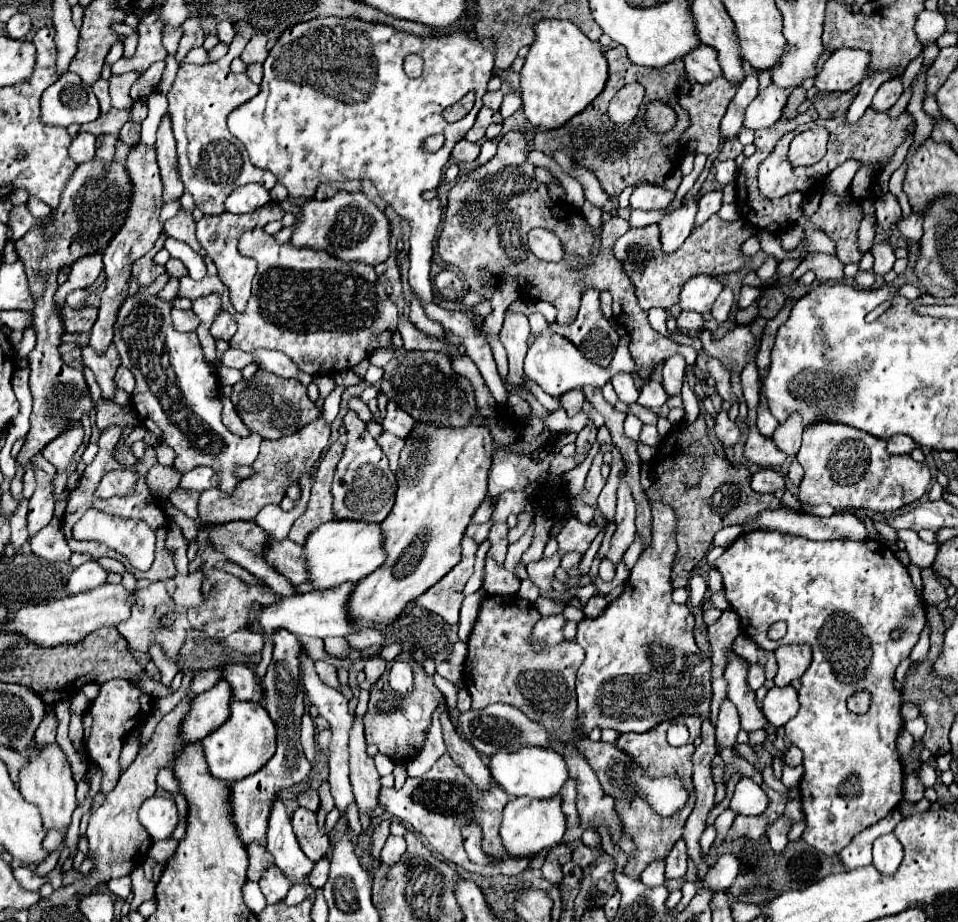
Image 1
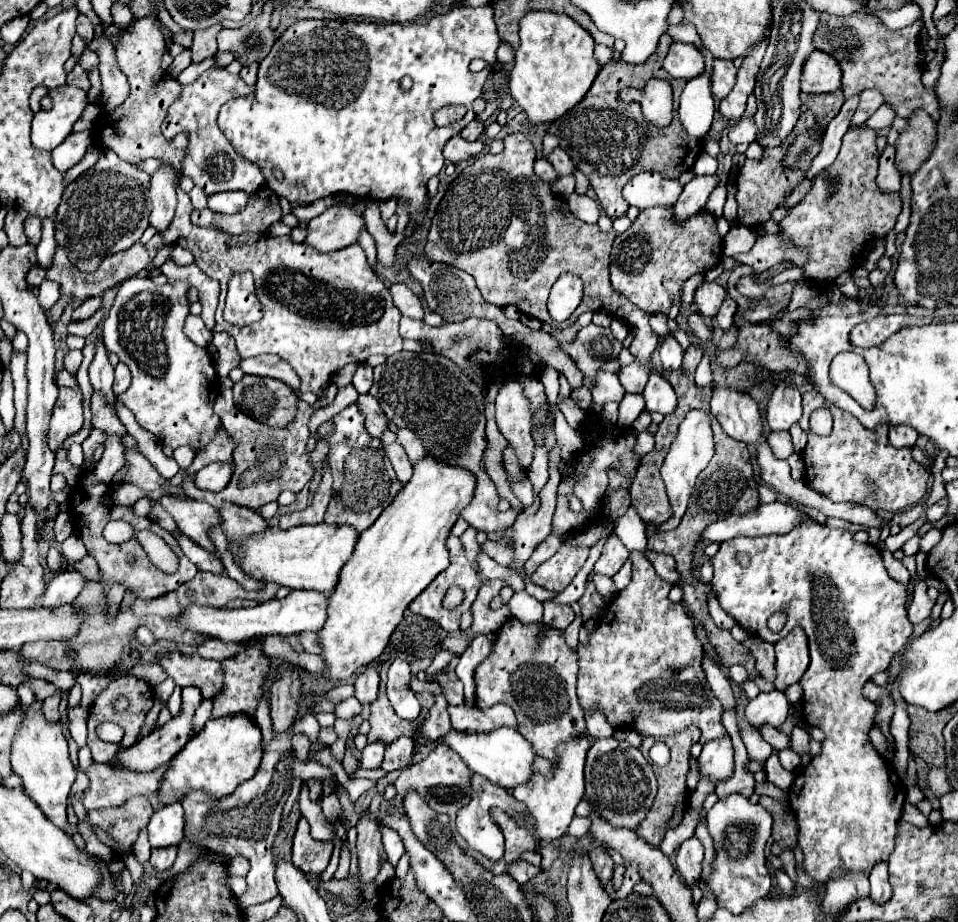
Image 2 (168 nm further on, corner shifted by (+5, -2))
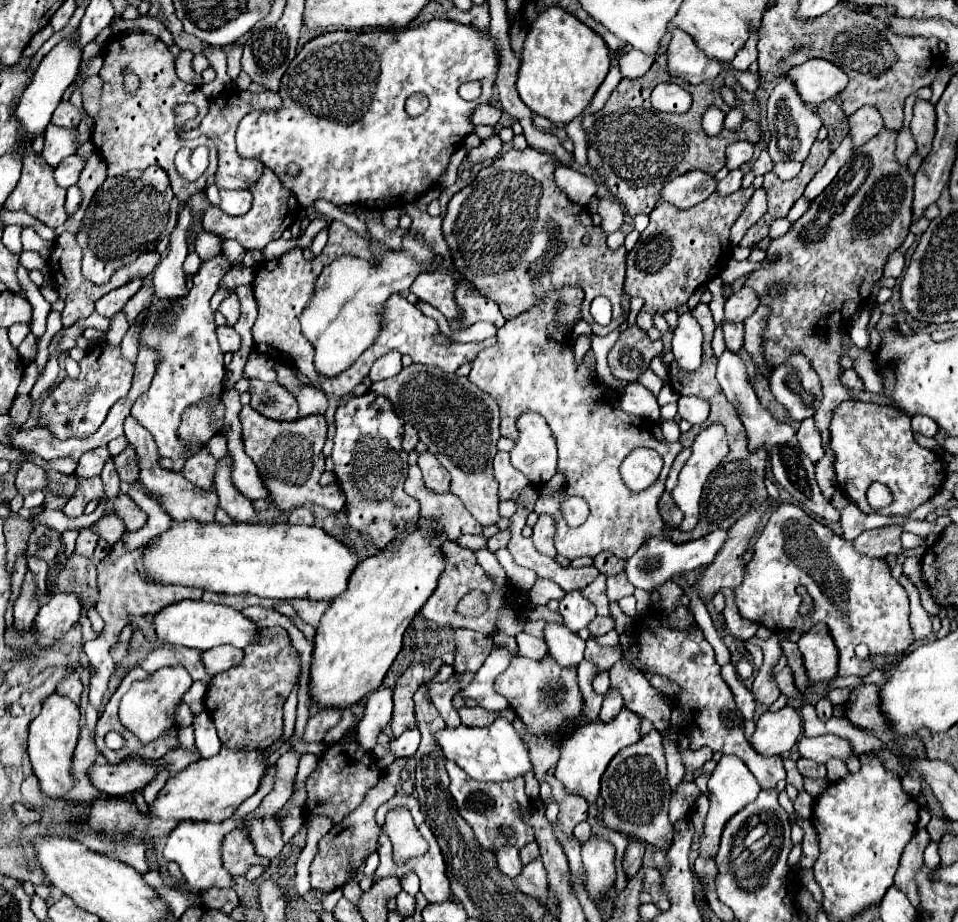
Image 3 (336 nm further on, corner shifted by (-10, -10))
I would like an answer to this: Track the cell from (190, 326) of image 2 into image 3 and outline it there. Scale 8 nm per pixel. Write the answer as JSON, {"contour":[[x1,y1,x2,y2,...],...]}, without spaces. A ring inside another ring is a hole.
{"contour":[[229,326,217,328,217,340,219,340,221,352,237,352,239,350,239,342,241,342,239,334]]}

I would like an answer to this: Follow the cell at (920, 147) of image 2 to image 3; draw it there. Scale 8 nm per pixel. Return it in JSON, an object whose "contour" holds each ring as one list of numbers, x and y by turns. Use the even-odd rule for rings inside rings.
{"contour":[[917,100,913,108,911,134,917,144,917,156,925,158,931,150,931,142,935,136,935,106,925,100]]}

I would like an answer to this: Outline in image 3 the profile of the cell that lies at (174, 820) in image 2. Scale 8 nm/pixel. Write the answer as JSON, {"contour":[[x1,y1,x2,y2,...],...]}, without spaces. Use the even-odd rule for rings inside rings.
{"contour":[[273,764,273,766,267,770,265,780,261,782,261,786,259,786,259,790,255,792,255,796,251,796,247,802,243,802,231,820,225,820,223,824,211,824,211,822,181,822,181,824,167,836,167,844,165,844,165,850,163,850,163,858,165,858,165,860,173,860,173,862,179,864,179,868,181,868,181,872,183,872,183,876,185,876,185,882,187,882,187,886,185,886,187,892,199,894,199,892,205,892,205,890,217,886,217,888,231,888,231,890,235,890,235,892,241,894,241,886,231,878,231,874,229,874,229,872,223,868,223,864,221,864,221,840,223,840,223,836,225,836,227,832,231,832,231,830,235,828,235,824,237,824,239,818,243,818,243,816,247,816,249,812,253,812,253,810,261,804,261,800,273,790,275,772,277,772,277,766]]}

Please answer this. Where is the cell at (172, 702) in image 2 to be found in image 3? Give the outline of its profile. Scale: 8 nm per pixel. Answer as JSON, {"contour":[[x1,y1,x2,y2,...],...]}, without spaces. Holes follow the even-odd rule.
{"contour":[[207,710,199,712,193,718,193,730,195,730,195,744,197,744,199,752,201,752,201,756,205,756,205,758,209,758,211,754,215,756,219,752,219,748,221,748,221,742,219,742,215,724,213,724]]}

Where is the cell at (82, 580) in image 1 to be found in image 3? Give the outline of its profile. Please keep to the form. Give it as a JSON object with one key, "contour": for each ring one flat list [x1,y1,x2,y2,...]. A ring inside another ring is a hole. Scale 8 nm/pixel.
{"contour":[[53,594,47,604,41,606,35,628,39,632,39,646,49,646,61,638,81,616,81,598,77,594]]}

